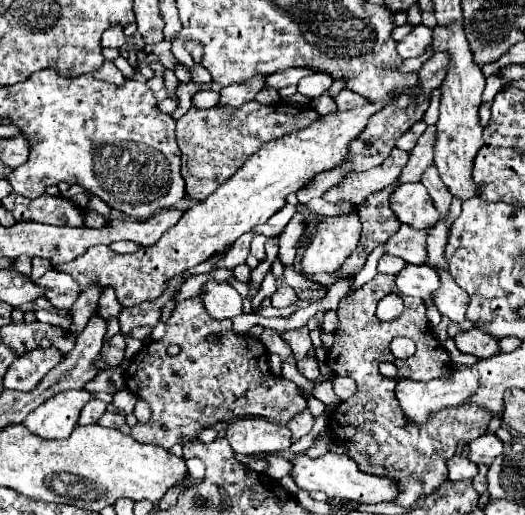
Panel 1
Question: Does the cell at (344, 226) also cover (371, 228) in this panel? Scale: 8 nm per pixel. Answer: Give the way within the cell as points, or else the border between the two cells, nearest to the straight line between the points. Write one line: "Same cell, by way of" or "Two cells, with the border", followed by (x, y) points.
Two cells, with the border (309, 276), (317, 276), (318, 273), (337, 273), (341, 270), (350, 253), (353, 253), (361, 235), (361, 223), (356, 210)

